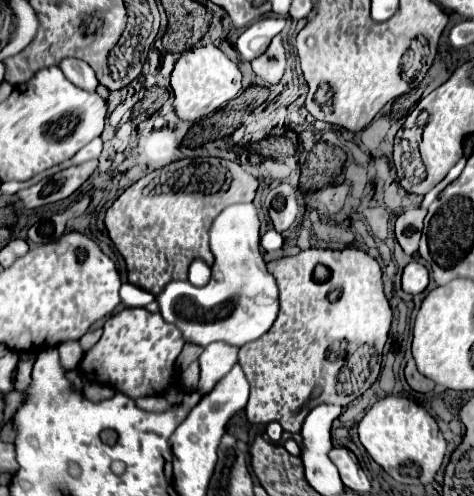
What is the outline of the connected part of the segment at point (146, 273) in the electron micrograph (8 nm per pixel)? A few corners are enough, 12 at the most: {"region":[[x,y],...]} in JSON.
{"region":[[180,159],[132,183],[104,225],[128,283],[158,295],[208,265],[208,229],[258,181]]}

